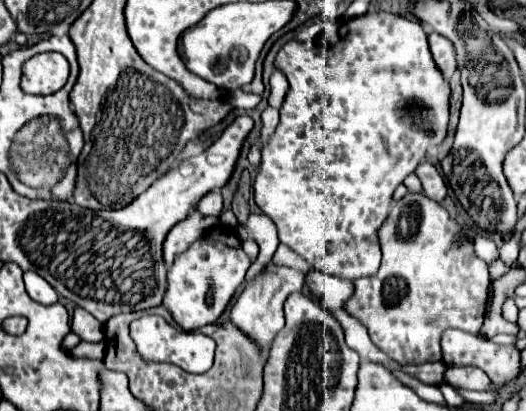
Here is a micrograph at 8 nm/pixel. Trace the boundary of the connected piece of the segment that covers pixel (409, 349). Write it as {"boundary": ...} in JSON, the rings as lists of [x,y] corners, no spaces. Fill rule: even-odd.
{"boundary":[[[407,193],[401,197],[381,227],[381,251],[383,261],[377,275],[353,281],[353,295],[345,301],[345,311],[367,327],[371,341],[381,351],[401,365],[421,365],[441,361],[439,341],[447,327],[479,333],[485,319],[491,285],[487,263],[475,255],[473,239],[465,235],[461,225],[451,221],[443,205],[431,201],[425,193]],[[457,239],[463,239],[463,243],[453,247]]]}

